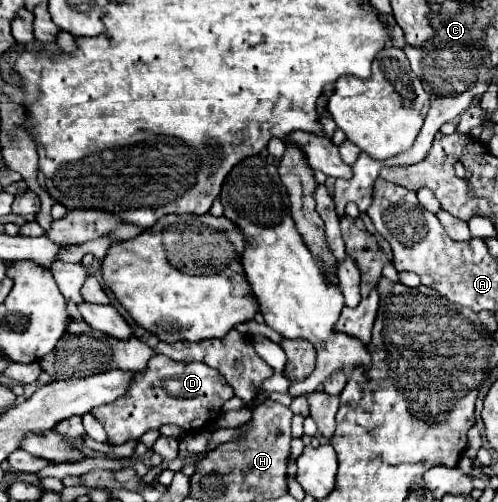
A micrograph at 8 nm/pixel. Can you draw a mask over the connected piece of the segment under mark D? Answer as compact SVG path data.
M153 356L149 360L149 366L133 380L127 394L123 398L119 398L119 402L97 406L97 410L93 410L91 414L103 424L111 444L123 444L127 440L139 440L147 430L161 428L163 424L177 424L185 432L197 432L221 416L219 414L221 406L231 396L233 396L233 388L225 382L225 378L217 370L205 366L203 362L175 362L165 356Z

